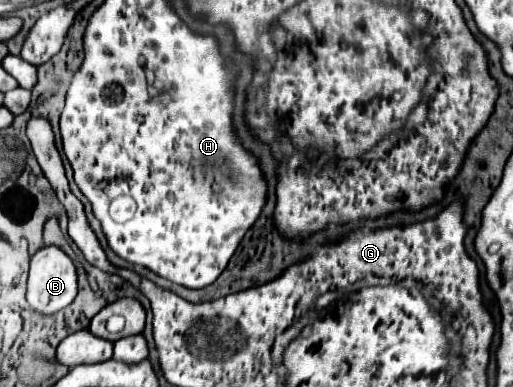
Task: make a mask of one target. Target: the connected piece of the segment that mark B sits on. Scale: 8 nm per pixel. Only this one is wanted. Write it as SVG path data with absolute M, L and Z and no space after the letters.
M42 246L30 260L30 278L28 278L28 304L44 314L54 314L66 308L78 294L78 276L74 262L58 246Z

